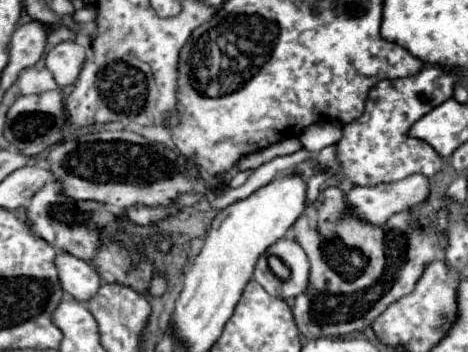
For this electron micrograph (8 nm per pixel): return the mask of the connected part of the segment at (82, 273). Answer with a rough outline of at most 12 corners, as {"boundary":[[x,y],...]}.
{"boundary":[[58,252],[62,290],[86,302],[100,288],[100,274],[88,262]]}

